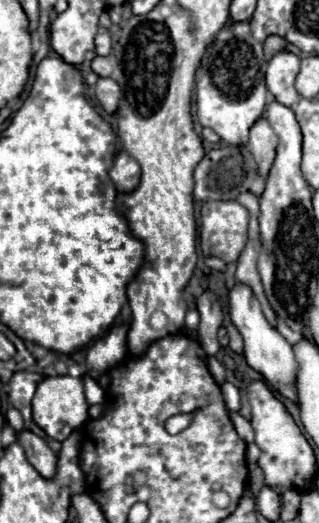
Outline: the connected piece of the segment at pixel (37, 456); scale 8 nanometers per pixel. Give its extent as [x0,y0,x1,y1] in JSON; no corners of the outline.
[18,428,56,478]

